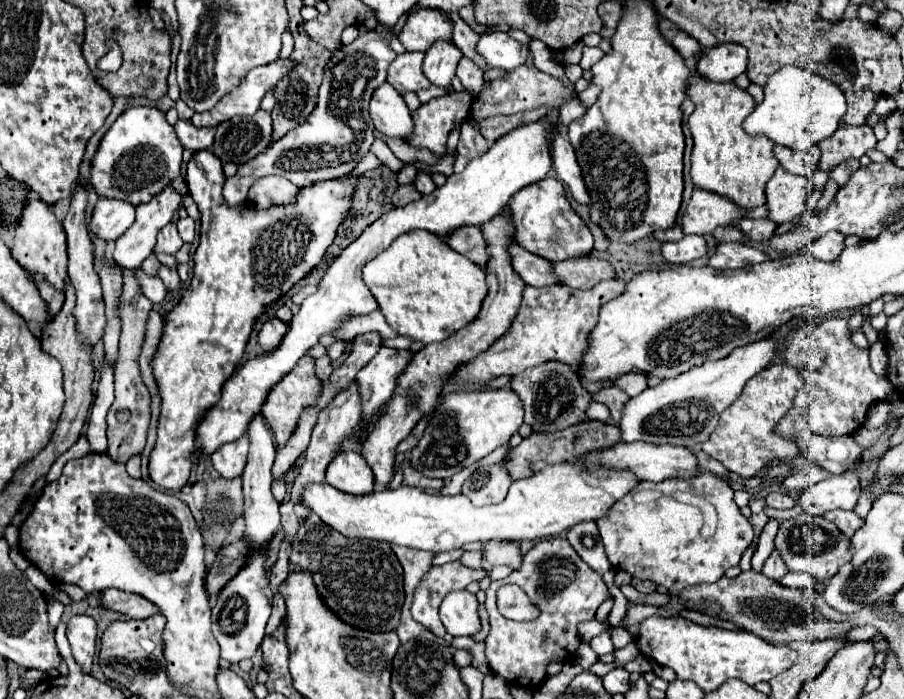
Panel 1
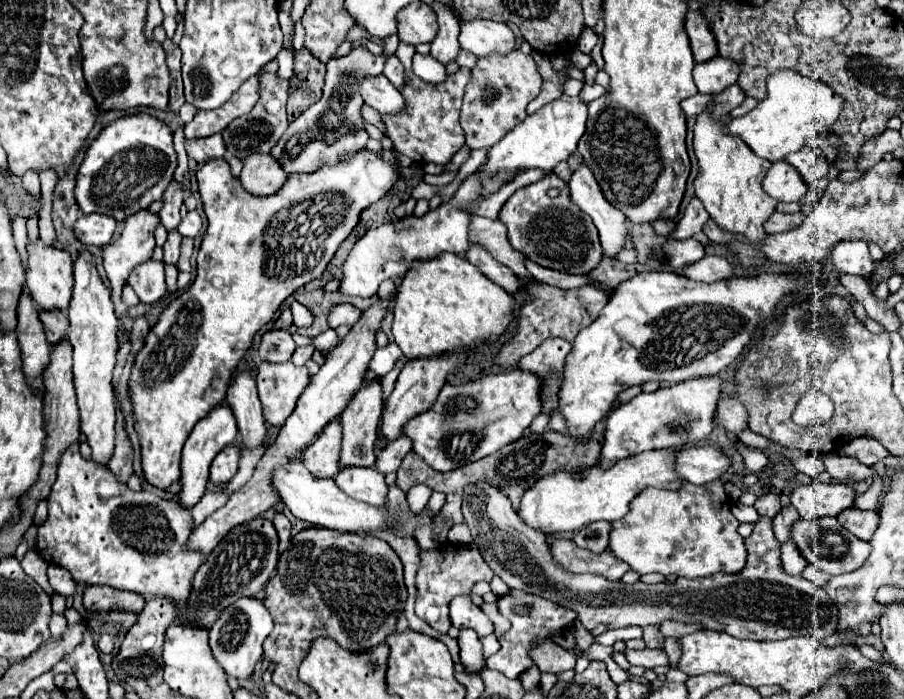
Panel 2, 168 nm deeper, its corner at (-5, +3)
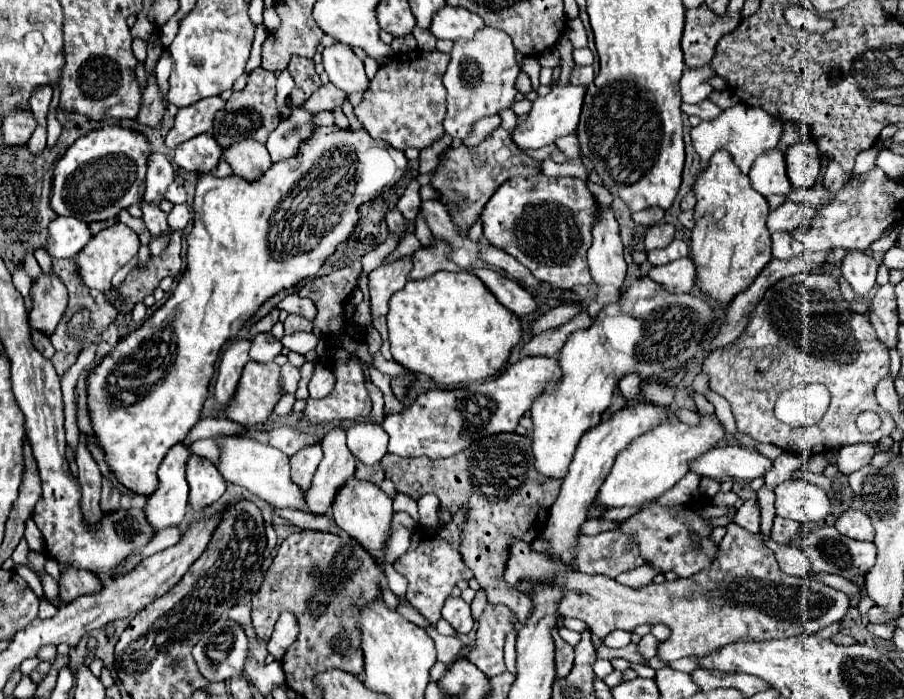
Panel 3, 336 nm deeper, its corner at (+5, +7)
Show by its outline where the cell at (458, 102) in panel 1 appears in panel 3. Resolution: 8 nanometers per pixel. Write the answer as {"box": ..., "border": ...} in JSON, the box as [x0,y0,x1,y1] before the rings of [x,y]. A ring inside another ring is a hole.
{"box":[353,51,449,149],"border":[[[409,51],[399,55],[417,55],[415,59],[397,59],[395,55],[379,67],[371,79],[371,89],[363,95],[361,103],[353,107],[355,117],[373,139],[387,141],[395,149],[425,149],[435,139],[443,137],[445,119],[445,87],[443,73],[449,63],[449,53],[441,51]]]}

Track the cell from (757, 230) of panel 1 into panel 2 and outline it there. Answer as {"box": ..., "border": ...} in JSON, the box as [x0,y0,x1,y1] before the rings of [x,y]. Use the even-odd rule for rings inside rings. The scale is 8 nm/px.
{"box":[765,213,803,233],"border":[[[773,213],[767,221],[765,221],[765,231],[767,233],[781,233],[781,231],[789,231],[789,229],[795,229],[797,225],[803,223],[803,213],[791,213],[791,215],[785,215],[785,213]]]}

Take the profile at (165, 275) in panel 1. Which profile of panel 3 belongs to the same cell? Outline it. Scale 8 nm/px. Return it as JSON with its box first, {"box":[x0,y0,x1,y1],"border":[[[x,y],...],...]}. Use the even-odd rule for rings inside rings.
{"box":[139,201,167,235],"border":[[[145,201],[139,203],[141,207],[141,219],[145,223],[145,227],[149,229],[151,235],[161,235],[163,231],[167,231],[167,213],[163,213],[157,205],[147,205]]]}

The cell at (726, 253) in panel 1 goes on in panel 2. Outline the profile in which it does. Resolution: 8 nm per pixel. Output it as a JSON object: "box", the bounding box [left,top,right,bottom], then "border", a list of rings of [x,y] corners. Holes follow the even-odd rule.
{"box":[683,255,735,281],"border":[[[707,255],[701,261],[689,265],[683,275],[695,281],[719,281],[719,279],[729,279],[733,275],[735,265],[729,263],[727,257],[719,255]]]}

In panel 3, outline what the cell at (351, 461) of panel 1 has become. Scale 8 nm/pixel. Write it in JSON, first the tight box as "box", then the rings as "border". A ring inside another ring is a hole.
{"box":[333,477,393,567],"border":[[[355,477],[349,479],[343,489],[337,493],[335,503],[333,503],[333,519],[335,523],[355,541],[363,545],[369,553],[373,553],[375,561],[383,567],[385,565],[385,551],[387,551],[387,541],[391,537],[391,519],[393,519],[393,509],[391,509],[391,499],[373,483],[369,481],[357,481]]]}

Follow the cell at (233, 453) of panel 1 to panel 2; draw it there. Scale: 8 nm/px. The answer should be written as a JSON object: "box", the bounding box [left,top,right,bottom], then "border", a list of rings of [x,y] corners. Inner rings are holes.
{"box":[209,445,241,483],"border":[[[237,445],[225,447],[211,463],[211,475],[209,479],[213,483],[227,483],[235,473],[241,459],[241,449]]]}

